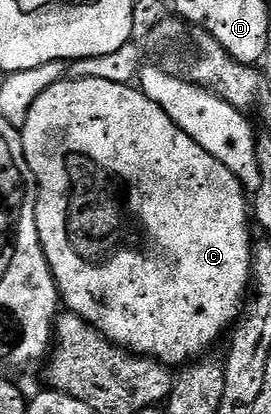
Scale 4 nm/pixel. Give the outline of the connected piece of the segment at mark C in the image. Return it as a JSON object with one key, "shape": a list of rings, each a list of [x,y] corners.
{"shape":[[[85,77],[82,80],[64,78],[35,98],[26,124],[19,130],[23,154],[27,158],[37,197],[37,229],[39,242],[45,251],[51,274],[64,307],[94,325],[113,344],[140,356],[156,357],[168,366],[188,365],[205,352],[221,335],[236,325],[247,304],[253,274],[255,240],[249,237],[251,204],[237,176],[219,162],[195,138],[188,136],[158,104],[151,102],[140,87],[132,83],[104,81],[103,78]]]}

